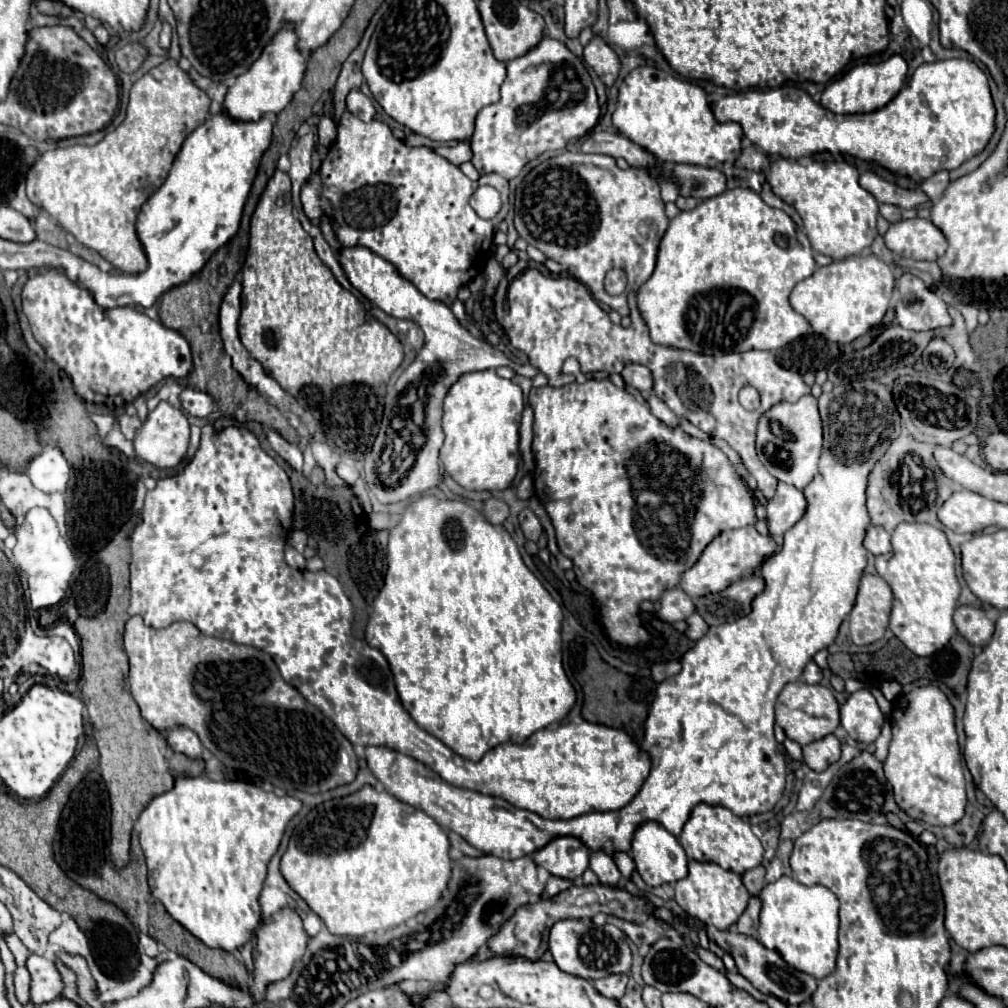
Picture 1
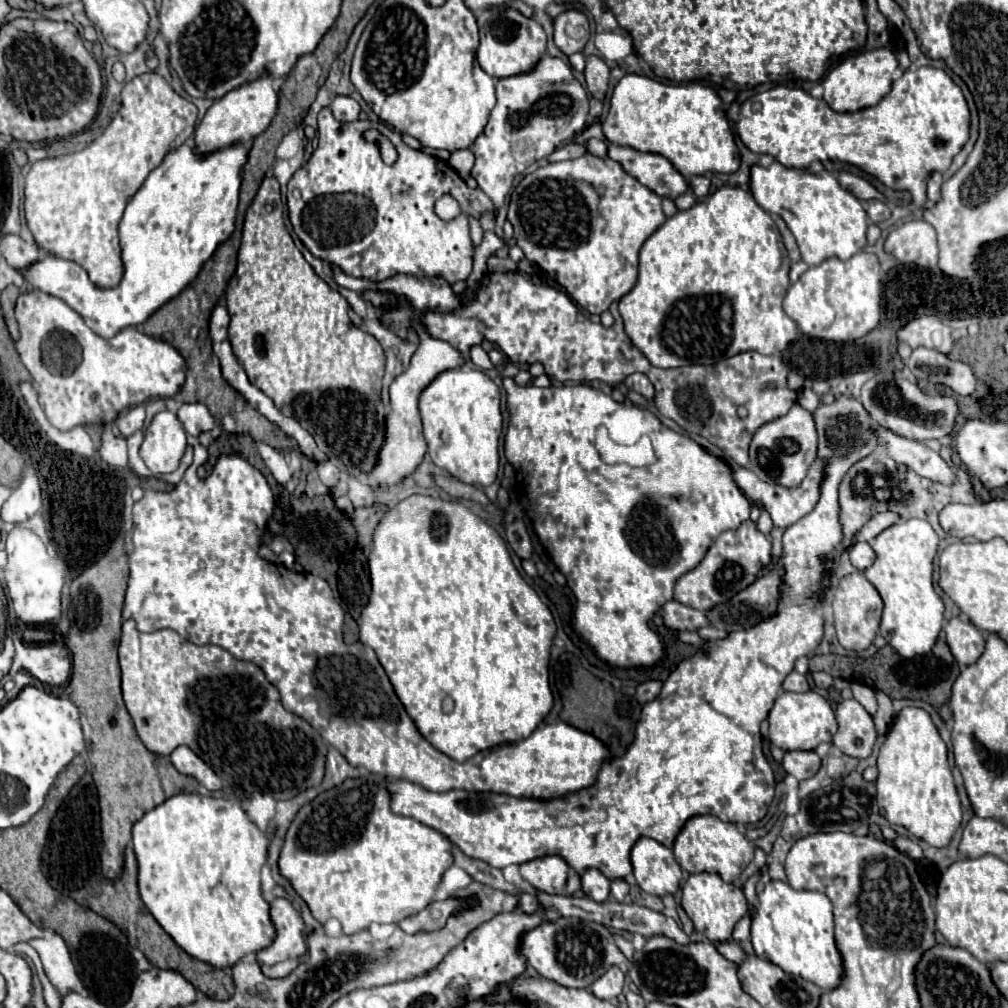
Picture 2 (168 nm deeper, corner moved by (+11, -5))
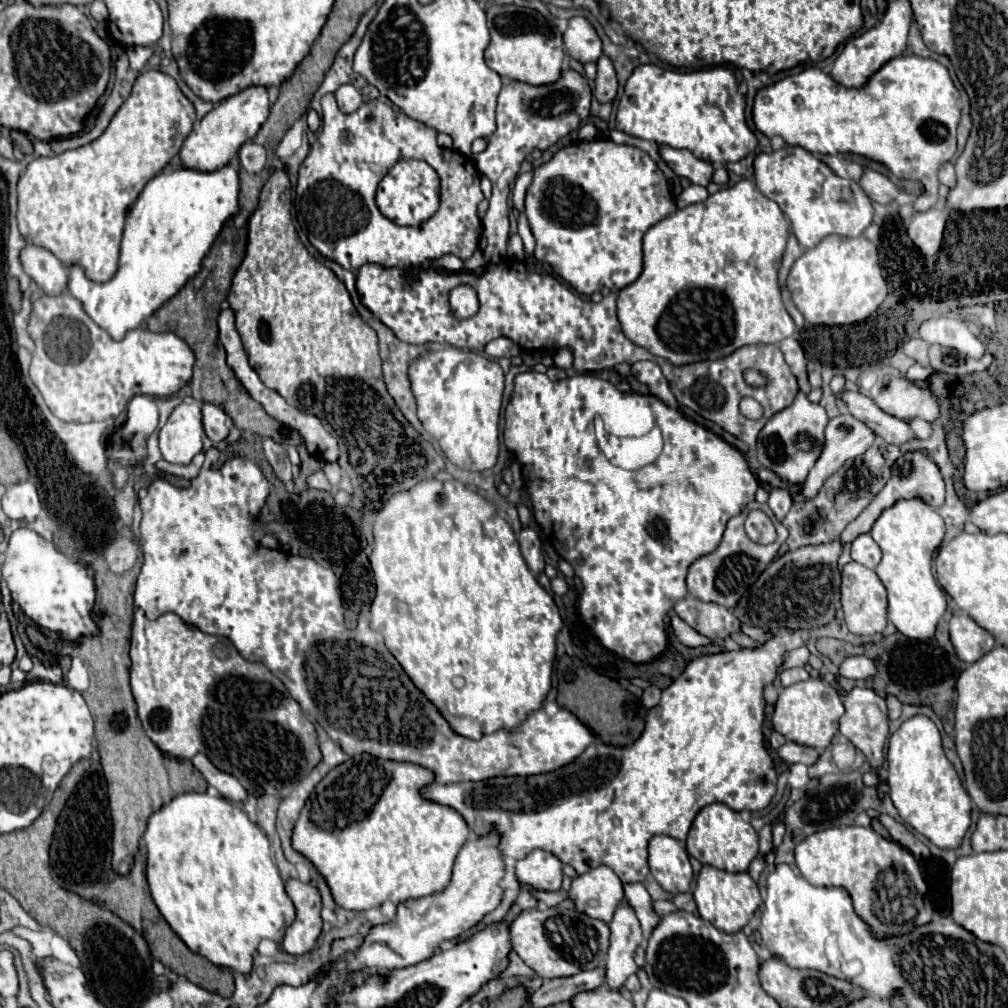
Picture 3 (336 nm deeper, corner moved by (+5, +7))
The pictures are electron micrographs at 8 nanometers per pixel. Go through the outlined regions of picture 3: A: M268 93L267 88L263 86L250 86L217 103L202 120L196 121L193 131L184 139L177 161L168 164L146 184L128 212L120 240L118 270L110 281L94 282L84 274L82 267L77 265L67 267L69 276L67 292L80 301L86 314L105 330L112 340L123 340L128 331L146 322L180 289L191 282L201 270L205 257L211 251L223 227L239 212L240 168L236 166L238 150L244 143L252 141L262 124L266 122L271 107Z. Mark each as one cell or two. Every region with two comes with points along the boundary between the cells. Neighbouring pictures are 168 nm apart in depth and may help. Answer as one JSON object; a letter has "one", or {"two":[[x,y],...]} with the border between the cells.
{"A":{"two":[[177,161],[185,167],[199,171],[213,171],[226,164],[235,164]]}}

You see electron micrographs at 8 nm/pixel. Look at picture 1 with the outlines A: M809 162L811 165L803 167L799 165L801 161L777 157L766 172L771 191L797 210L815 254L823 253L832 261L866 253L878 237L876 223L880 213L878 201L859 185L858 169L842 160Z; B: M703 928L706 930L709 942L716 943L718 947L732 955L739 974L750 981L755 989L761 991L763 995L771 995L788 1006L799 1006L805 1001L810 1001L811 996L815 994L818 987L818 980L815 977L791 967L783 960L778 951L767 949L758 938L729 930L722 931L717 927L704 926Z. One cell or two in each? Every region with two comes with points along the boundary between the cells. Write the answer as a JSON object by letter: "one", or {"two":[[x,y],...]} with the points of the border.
{"A":"one","B":"one"}

